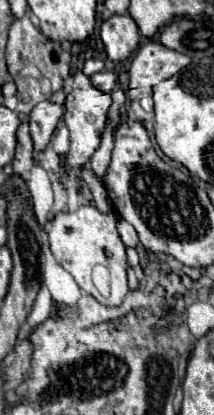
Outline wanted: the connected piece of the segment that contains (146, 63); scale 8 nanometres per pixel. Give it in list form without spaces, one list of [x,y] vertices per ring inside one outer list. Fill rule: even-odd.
[[[160,42],[144,44],[132,60],[130,66],[130,88],[152,88],[162,80],[168,80],[184,66],[190,64],[190,58],[164,48]]]

